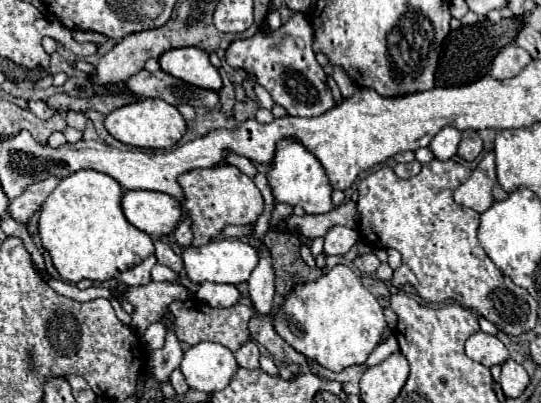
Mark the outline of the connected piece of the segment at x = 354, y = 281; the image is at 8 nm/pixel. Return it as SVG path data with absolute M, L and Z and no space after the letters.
M338 264L318 280L298 284L274 316L274 328L304 356L332 372L342 372L348 366L366 362L370 352L382 342L388 324L384 320L382 306L362 286L360 278L348 266Z

